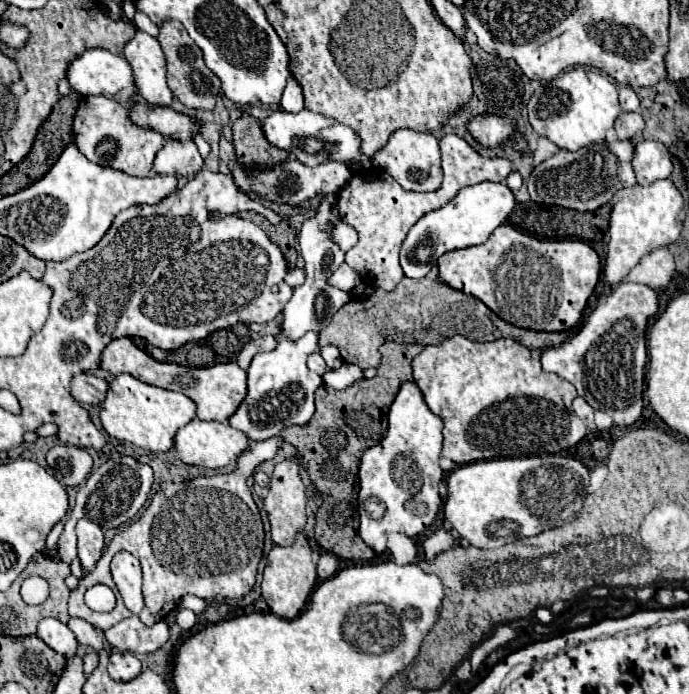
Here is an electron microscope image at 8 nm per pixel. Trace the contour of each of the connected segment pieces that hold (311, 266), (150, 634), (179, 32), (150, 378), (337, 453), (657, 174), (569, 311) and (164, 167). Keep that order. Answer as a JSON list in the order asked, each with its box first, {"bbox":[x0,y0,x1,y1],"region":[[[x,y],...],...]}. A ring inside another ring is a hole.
[{"bbox":[281,195,351,339],"region":[[[327,195],[327,197],[321,199],[321,205],[319,205],[319,211],[315,213],[315,217],[307,219],[303,223],[303,229],[301,229],[301,235],[299,235],[299,243],[301,243],[301,253],[303,253],[303,259],[305,259],[305,283],[293,291],[291,301],[283,309],[283,333],[281,333],[281,337],[299,339],[307,331],[319,333],[331,321],[331,317],[345,303],[351,301],[349,293],[345,293],[345,291],[337,289],[337,287],[331,287],[327,283],[329,275],[345,261],[343,253],[329,239],[331,235],[327,233],[327,223],[333,221],[333,219],[337,219],[337,217],[339,217],[337,197],[335,195]]]},{"bbox":[105,617,171,655],"region":[[[129,617],[105,631],[105,639],[113,649],[135,655],[149,655],[159,651],[169,641],[169,635],[171,629],[165,621],[147,627],[137,617]]]},{"bbox":[157,21,221,109],"region":[[[167,21],[161,25],[157,41],[167,59],[167,83],[171,87],[173,95],[189,109],[213,109],[217,103],[217,97],[221,93],[221,81],[205,65],[201,49],[193,43],[193,39],[185,31],[185,27],[181,27],[179,21]]]},{"bbox":[101,339,247,421],"region":[[[115,339],[111,341],[101,355],[101,369],[111,375],[127,373],[143,383],[179,391],[187,395],[197,405],[197,417],[203,421],[229,421],[229,415],[237,411],[247,395],[247,371],[237,367],[237,363],[221,363],[213,367],[183,367],[175,363],[159,363],[141,349],[137,349],[131,339]]]},{"bbox":[283,341,423,561],"region":[[[385,341],[381,345],[381,365],[377,375],[369,381],[357,381],[345,391],[333,391],[329,387],[319,387],[315,391],[315,413],[305,427],[297,427],[297,433],[285,433],[283,439],[297,447],[299,457],[307,463],[311,481],[323,493],[323,505],[317,511],[315,541],[341,559],[369,561],[373,559],[373,549],[365,545],[359,537],[359,511],[357,511],[357,467],[365,449],[377,445],[387,431],[387,405],[393,403],[397,387],[403,381],[413,381],[411,361],[423,351],[421,345],[407,345]],[[389,373],[389,391],[387,391]]]},{"bbox":[633,141,673,187],"region":[[[641,141],[633,151],[633,171],[637,183],[647,187],[659,179],[669,179],[673,173],[673,163],[667,147],[659,141]]]},{"bbox":[439,224,601,333],"region":[[[507,224],[497,227],[483,245],[449,251],[443,257],[439,257],[439,281],[463,293],[475,295],[503,321],[531,331],[557,333],[573,329],[581,321],[581,315],[587,307],[587,299],[593,295],[595,285],[599,283],[599,275],[601,275],[599,255],[587,243],[577,239],[539,241]]]},{"bbox":[153,139,203,177],"region":[[[167,139],[165,147],[157,153],[153,171],[159,175],[191,177],[203,169],[203,157],[193,141]]]}]

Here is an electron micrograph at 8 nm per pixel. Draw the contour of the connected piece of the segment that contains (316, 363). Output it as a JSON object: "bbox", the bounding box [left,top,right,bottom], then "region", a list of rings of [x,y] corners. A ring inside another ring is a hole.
{"bbox":[307,353,329,375],"region":[[[313,353],[313,355],[309,355],[309,359],[307,359],[307,367],[309,367],[311,371],[315,371],[317,375],[325,375],[325,373],[329,371],[327,363],[323,361],[323,357],[321,357],[319,353]]]}

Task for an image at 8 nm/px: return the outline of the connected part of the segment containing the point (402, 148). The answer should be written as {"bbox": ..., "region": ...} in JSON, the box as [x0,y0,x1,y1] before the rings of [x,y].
{"bbox":[373,129,441,191],"region":[[[399,129],[391,135],[389,143],[375,153],[373,165],[387,171],[407,191],[437,191],[441,187],[441,153],[439,143],[431,133],[419,133],[411,129]]]}

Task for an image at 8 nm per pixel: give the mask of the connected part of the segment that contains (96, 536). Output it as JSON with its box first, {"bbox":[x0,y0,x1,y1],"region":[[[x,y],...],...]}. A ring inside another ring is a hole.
{"bbox":[77,519,103,573],"region":[[[81,519],[77,523],[77,535],[79,535],[79,543],[77,543],[77,551],[79,551],[79,561],[83,565],[83,571],[89,573],[97,559],[101,559],[103,555],[103,531],[99,525],[91,523],[89,519]]]}

